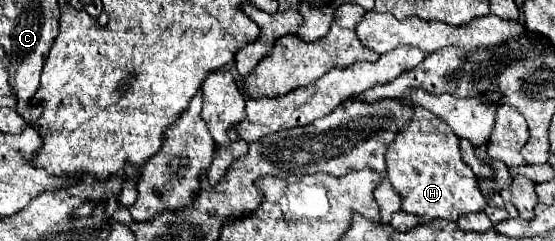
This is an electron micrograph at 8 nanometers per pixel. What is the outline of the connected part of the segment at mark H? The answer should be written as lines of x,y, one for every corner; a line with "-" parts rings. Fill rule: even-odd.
415,104
415,118
403,128
387,150
387,178
401,196
405,212
417,214
421,222
443,218
457,220
461,214
485,210
485,196
473,170
461,160
459,138
433,112

